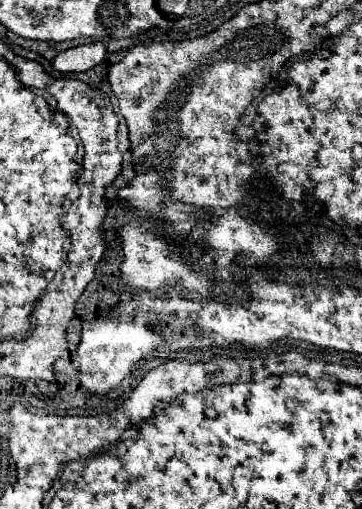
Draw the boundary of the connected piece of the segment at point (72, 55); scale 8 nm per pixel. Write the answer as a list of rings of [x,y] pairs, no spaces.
[[[88,43],[88,45],[78,45],[68,51],[62,51],[56,55],[52,61],[54,69],[60,73],[80,73],[88,71],[96,65],[100,65],[106,59],[106,47],[102,43]]]

